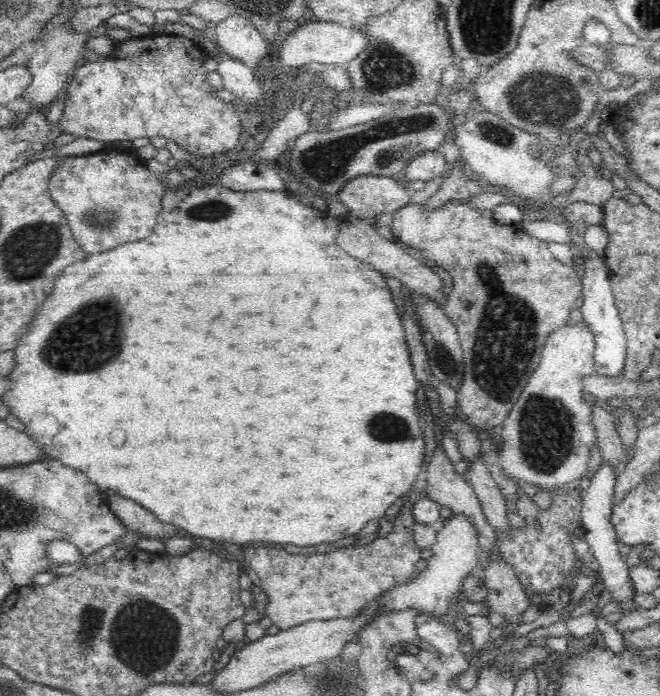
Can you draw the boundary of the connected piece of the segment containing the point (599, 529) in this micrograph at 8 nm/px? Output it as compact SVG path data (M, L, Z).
M602 460L600 470L590 480L588 489L582 496L581 523L584 530L583 536L587 540L594 557L599 562L598 572L601 574L603 586L610 591L612 601L621 604L623 611L631 611L636 608L636 605L632 604L636 592L630 580L630 561L620 555L617 532L610 520L613 508L613 494L617 489L615 486L617 478L614 475L614 470L614 466L610 466L605 460Z

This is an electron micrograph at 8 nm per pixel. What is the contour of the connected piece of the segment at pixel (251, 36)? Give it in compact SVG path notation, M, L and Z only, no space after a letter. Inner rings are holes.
M230 14L226 20L213 26L222 55L257 67L259 60L270 55L271 49L250 19Z

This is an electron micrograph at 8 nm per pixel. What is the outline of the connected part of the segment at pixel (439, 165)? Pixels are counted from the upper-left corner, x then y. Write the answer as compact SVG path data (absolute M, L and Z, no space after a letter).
M426 150L414 160L406 164L405 174L410 181L423 181L424 183L442 177L447 171L448 164L444 155L438 150Z

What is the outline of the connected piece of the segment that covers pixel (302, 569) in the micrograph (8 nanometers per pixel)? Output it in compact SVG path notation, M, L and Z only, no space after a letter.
M404 504L392 521L393 529L385 537L377 537L359 547L344 547L326 554L300 555L279 547L269 548L251 544L243 558L249 569L256 571L267 596L266 615L281 630L310 622L334 620L357 615L371 600L390 588L406 584L416 576L416 564L421 548L413 537L412 507Z

